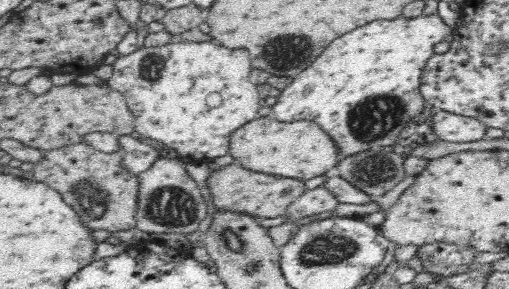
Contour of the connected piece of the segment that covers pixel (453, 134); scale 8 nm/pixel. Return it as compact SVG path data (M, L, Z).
M435 110L430 118L432 133L438 140L454 143L470 143L483 139L486 125L477 119Z

